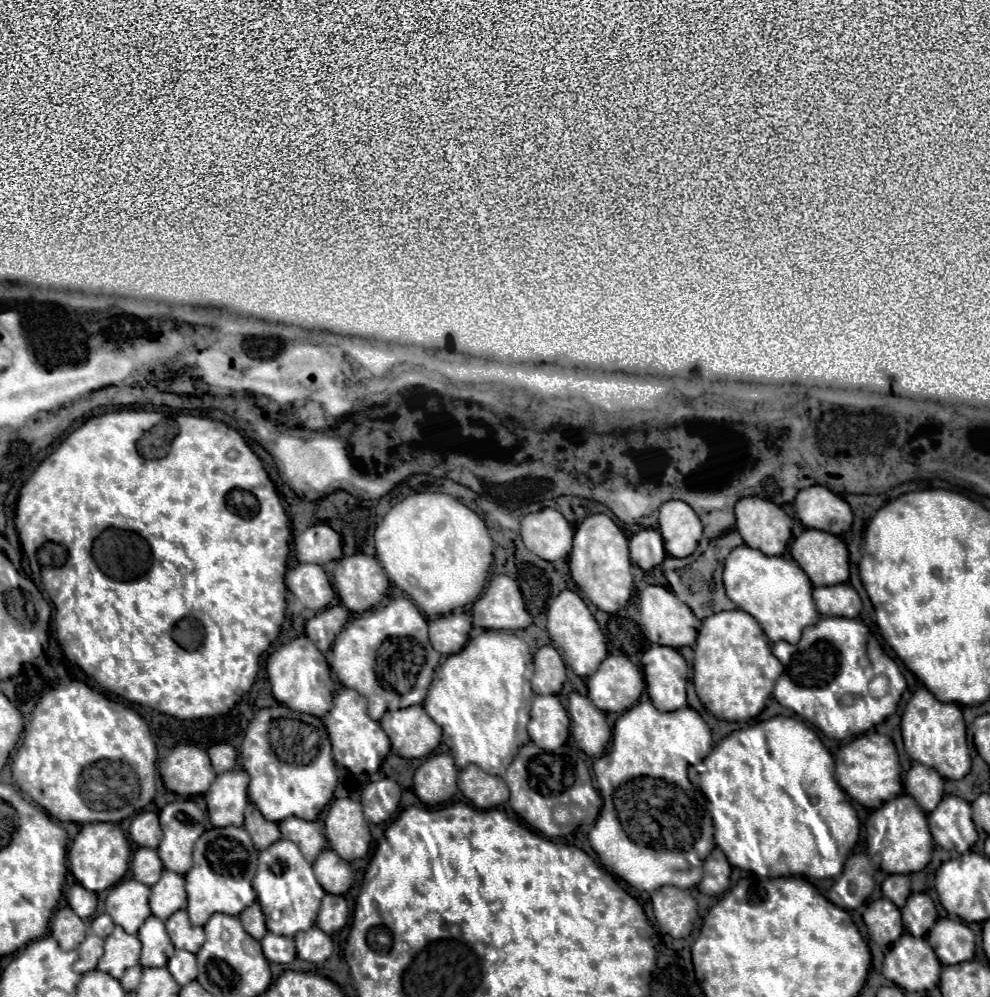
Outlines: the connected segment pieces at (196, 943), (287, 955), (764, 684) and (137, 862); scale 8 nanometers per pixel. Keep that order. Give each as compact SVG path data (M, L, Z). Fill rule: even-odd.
M184 909L176 911L170 919L166 919L166 931L176 949L186 949L190 953L198 953L204 943L204 929L190 923L188 913Z
M266 933L266 937L260 943L262 943L262 951L266 959L272 963L290 963L296 957L296 947L292 937Z
M742 609L720 611L702 621L694 651L694 687L704 707L718 719L746 723L757 719L784 667L772 655L760 623Z
M138 849L132 859L132 873L136 881L144 885L154 885L162 873L162 861L154 849Z

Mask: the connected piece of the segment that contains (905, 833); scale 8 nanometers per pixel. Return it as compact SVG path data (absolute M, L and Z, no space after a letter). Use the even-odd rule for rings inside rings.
M906 793L872 810L866 822L866 833L870 861L887 874L916 873L922 871L932 859L934 841L928 829L926 813Z

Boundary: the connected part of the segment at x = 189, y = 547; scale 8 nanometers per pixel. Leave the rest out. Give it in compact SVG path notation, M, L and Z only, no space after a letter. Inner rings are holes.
M132 407L114 409L90 417L40 463L28 483L20 489L14 523L20 535L22 549L28 561L40 567L40 581L48 591L50 601L54 603L56 639L65 657L76 663L88 677L92 677L100 688L116 693L130 703L152 707L176 719L202 719L228 713L252 689L259 670L260 655L269 649L280 633L286 611L287 588L284 585L284 573L288 569L286 561L290 554L292 532L281 497L268 473L264 471L262 461L246 445L242 435L222 421L214 421L207 416L181 414L178 417L180 433L176 435L170 453L164 459L140 457L136 451L136 441L142 437L142 432L152 429L164 417L162 412ZM230 451L236 451L238 455L230 457ZM234 489L252 493L256 501L242 499L242 505L236 509L234 499L228 499Z

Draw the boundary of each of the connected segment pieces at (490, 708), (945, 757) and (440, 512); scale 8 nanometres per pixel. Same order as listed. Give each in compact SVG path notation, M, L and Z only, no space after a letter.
M484 631L436 669L424 709L442 727L442 741L450 747L460 769L476 765L486 773L504 775L512 763L520 747L516 727L528 657L530 649L518 635Z
M924 687L912 695L904 709L902 737L910 759L936 769L944 779L962 779L970 771L962 709L956 703L936 701L936 697L932 697L932 693L928 693L928 689Z
M414 493L396 503L378 523L374 531L374 541L376 557L384 567L388 579L404 593L408 593L428 619L446 615L454 609L474 603L486 585L488 569L494 561L492 537L488 535L484 521L464 503L444 493Z

